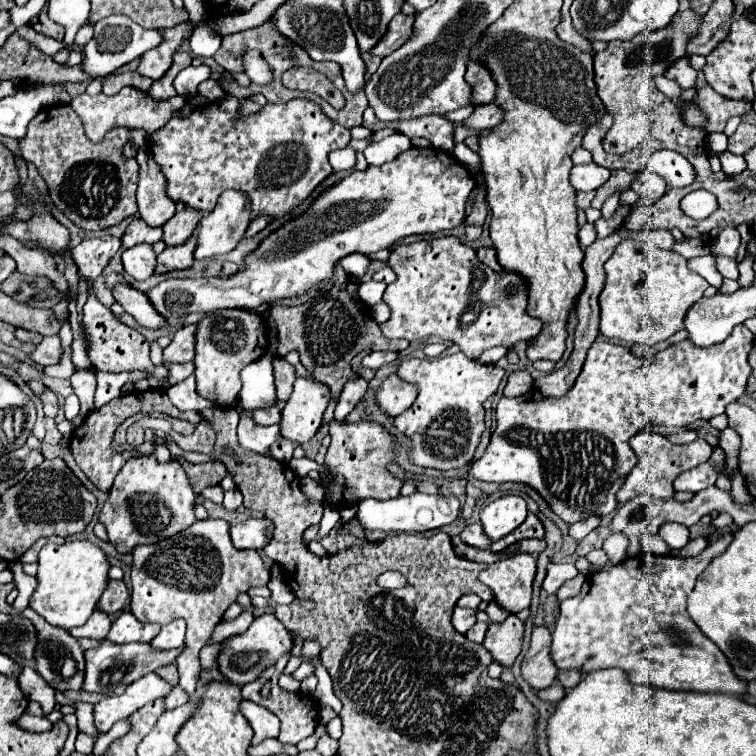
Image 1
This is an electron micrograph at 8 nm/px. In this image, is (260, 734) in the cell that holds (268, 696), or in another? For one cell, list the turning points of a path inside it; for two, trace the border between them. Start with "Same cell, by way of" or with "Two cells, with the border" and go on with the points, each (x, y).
Two cells, with the border (244, 699), (251, 700), (252, 703), (267, 708), (267, 710), (270, 710), (279, 718), (280, 734), (278, 739)

